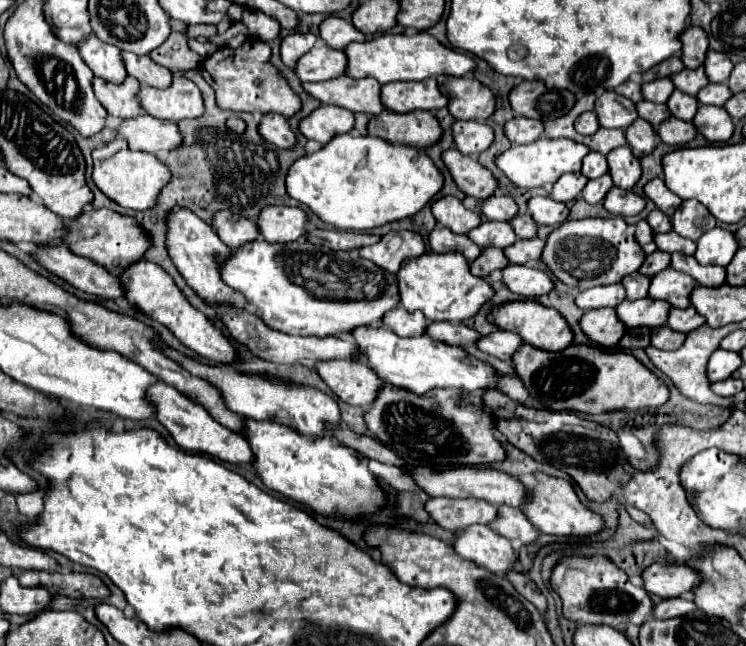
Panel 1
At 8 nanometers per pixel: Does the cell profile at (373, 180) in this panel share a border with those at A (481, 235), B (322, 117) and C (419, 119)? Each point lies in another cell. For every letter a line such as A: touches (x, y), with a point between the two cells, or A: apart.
A: apart
B: touches (335, 137)
C: touches (397, 143)

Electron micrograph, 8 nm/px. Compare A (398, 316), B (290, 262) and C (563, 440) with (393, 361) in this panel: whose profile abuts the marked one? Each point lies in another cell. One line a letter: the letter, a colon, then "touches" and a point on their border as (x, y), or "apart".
A: touches (400, 335)
B: touches (364, 325)
C: touches (491, 389)

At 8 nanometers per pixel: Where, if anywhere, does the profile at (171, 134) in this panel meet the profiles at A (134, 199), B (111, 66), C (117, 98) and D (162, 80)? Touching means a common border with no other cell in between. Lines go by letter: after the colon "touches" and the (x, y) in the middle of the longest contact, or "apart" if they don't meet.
A: touches (139, 150)
B: apart
C: touches (132, 117)
D: apart

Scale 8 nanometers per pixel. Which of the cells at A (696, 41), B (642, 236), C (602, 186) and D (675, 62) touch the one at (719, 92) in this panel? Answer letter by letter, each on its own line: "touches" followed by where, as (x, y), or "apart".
A: apart
B: apart
C: apart
D: apart

